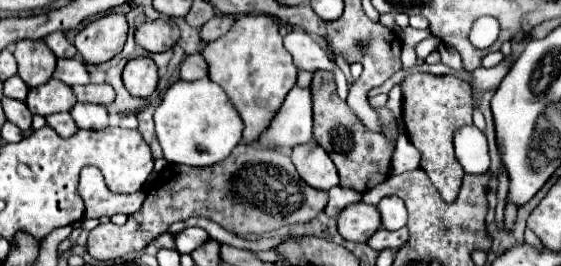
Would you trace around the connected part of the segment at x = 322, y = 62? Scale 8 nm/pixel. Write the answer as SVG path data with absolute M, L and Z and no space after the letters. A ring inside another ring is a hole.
M293 30L285 36L285 48L293 56L299 70L315 72L329 68L329 56L319 48L319 44L303 30Z

